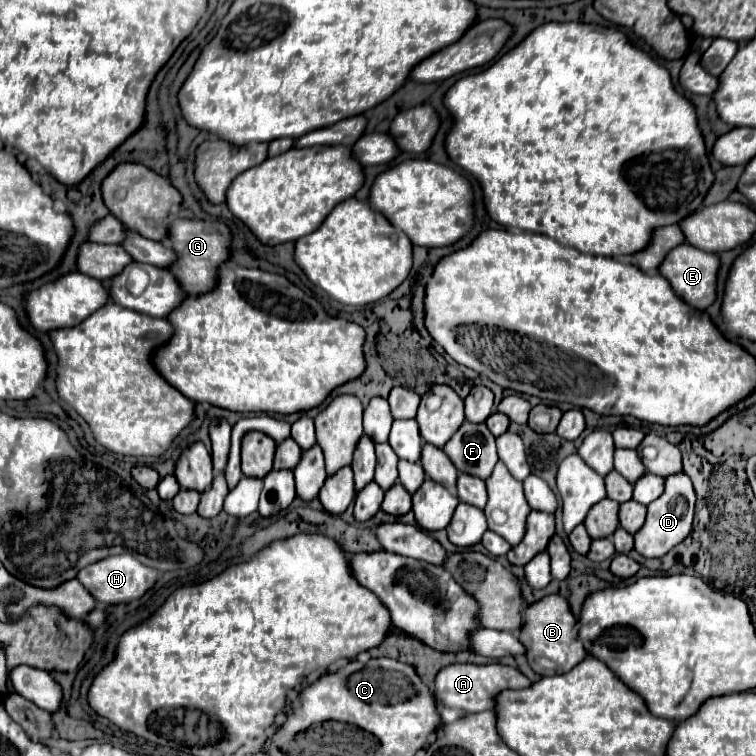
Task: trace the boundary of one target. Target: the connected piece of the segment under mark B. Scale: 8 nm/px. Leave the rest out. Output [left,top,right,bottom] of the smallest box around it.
[519,596,585,674]

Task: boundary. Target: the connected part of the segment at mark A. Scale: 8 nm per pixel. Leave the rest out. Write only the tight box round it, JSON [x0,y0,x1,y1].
[433,664,529,712]

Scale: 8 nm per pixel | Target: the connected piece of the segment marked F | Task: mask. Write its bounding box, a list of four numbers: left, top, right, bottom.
[443,422,497,480]

